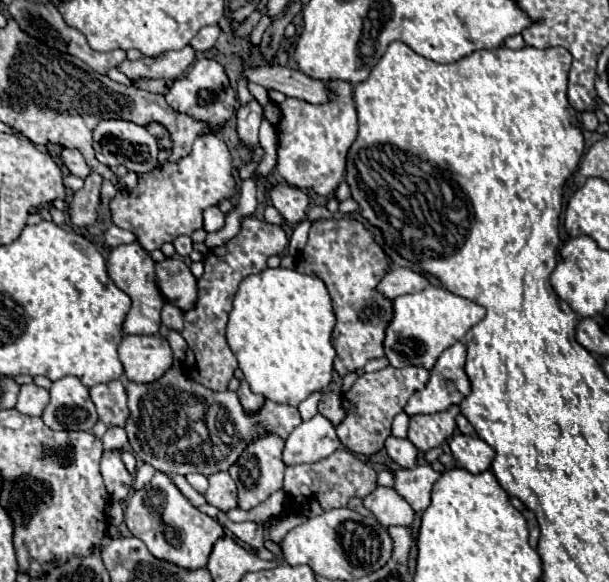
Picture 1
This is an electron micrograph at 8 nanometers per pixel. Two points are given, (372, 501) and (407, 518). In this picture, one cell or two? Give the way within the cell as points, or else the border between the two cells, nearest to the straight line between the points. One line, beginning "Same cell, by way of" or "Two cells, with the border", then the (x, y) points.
Same cell, by way of (391, 500)

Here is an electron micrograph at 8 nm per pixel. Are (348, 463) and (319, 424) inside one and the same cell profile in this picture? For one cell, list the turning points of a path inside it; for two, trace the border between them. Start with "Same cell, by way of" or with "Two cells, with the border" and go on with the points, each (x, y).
Two cells, with the border (286, 466), (317, 463), (317, 461), (322, 461), (323, 459), (329, 457), (329, 455), (333, 455), (333, 453), (335, 453), (337, 449), (342, 448)

